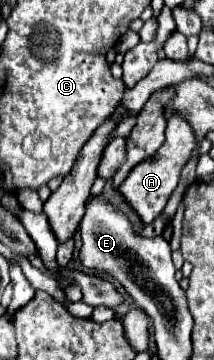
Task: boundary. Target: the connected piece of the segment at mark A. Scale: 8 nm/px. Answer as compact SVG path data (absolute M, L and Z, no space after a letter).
M178 116L167 120L165 136L165 142L158 148L158 152L156 152L152 158L148 158L148 160L144 160L144 162L140 162L138 166L134 166L132 172L128 174L128 178L126 178L126 180L122 182L122 186L118 188L118 192L120 192L120 194L124 196L124 200L134 208L134 212L140 216L140 220L142 220L144 224L154 222L154 220L162 214L162 210L164 210L164 206L166 206L166 202L168 202L172 190L174 190L176 184L178 184L180 170L184 168L184 164L188 162L192 150L196 148L194 132L192 132L190 124L184 122L184 120L178 118Z

